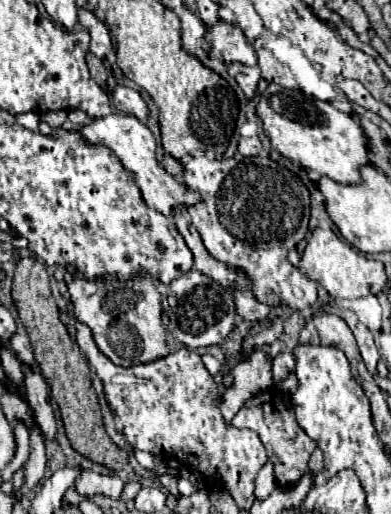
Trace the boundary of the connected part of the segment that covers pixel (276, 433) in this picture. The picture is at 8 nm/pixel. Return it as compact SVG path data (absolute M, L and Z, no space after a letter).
M269 388L257 396L253 396L251 400L247 400L243 404L243 408L234 416L231 425L240 429L249 428L259 434L269 460L275 464L275 480L281 486L285 486L285 488L295 486L299 482L299 478L307 472L307 460L309 460L311 452L317 448L317 444L297 424L295 412L285 406L285 394L281 390Z

